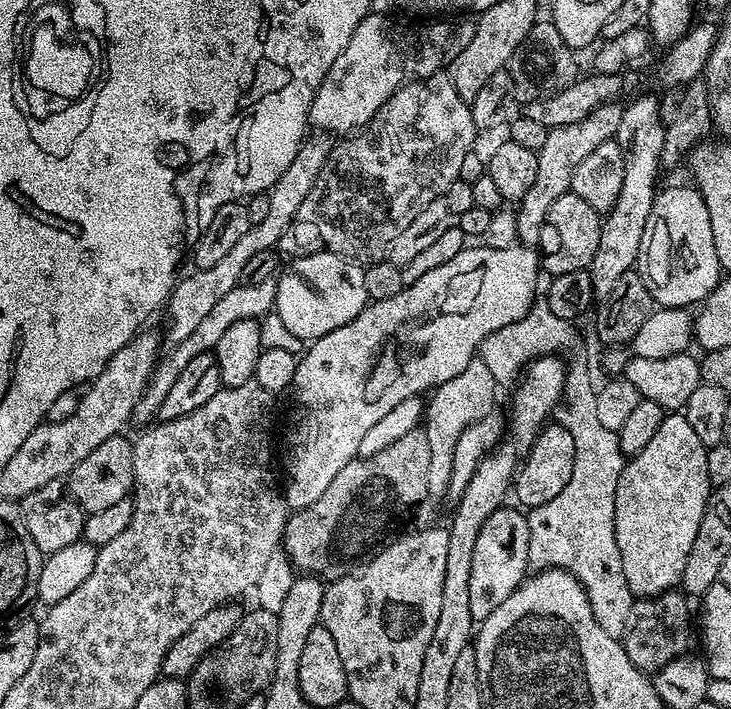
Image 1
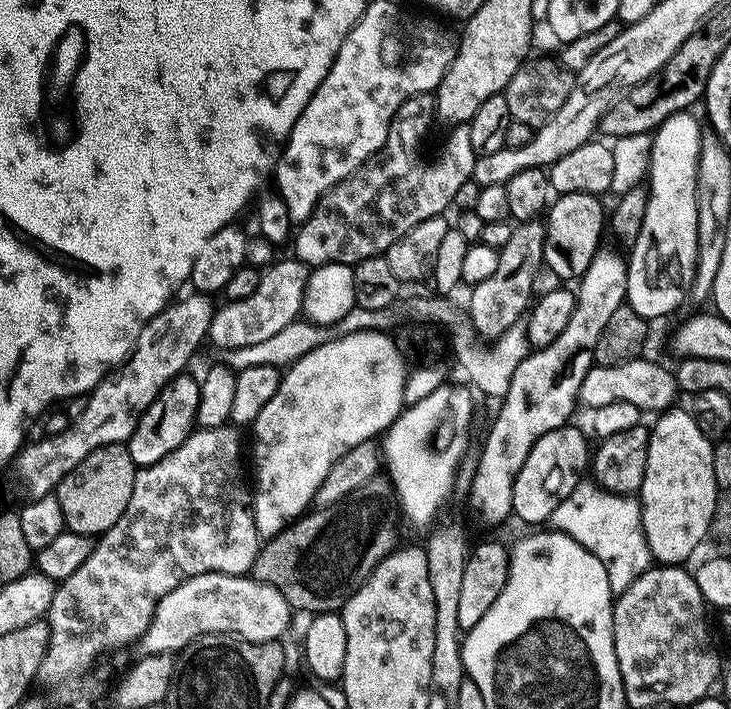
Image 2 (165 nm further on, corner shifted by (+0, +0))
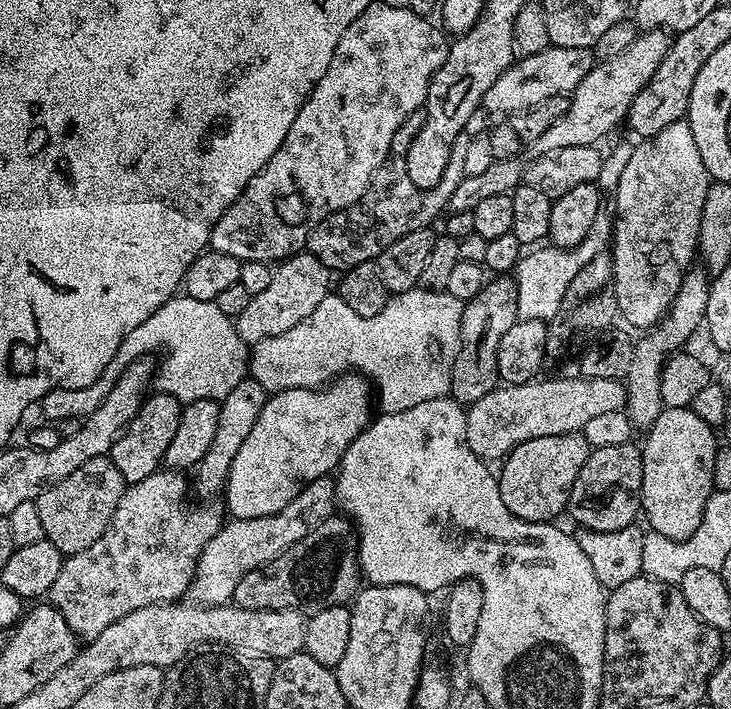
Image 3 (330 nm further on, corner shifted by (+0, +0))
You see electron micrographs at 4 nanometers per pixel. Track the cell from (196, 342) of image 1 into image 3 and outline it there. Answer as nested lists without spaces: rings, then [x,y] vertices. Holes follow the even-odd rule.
[[[301,250],[295,256],[289,256],[287,260],[277,263],[272,268],[272,277],[266,290],[252,296],[250,306],[246,306],[246,310],[242,310],[242,314],[235,317],[236,333],[244,339],[245,344],[251,346],[266,338],[286,334],[286,330],[294,330],[294,326],[310,318],[318,302],[322,302],[322,298],[329,295],[328,276],[330,277],[330,269],[325,264],[320,264],[318,258],[314,258],[307,250]]]

